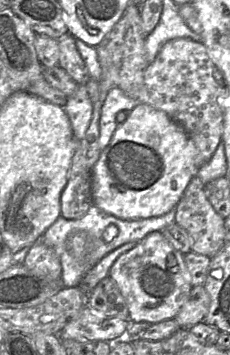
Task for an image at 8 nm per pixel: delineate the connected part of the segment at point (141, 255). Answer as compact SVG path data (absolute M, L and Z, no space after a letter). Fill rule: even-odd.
M153 231L147 234L133 248L122 253L110 267L108 276L117 284L126 301L129 319L134 322L152 324L174 318L192 288L184 263L184 253L176 250L160 231Z

